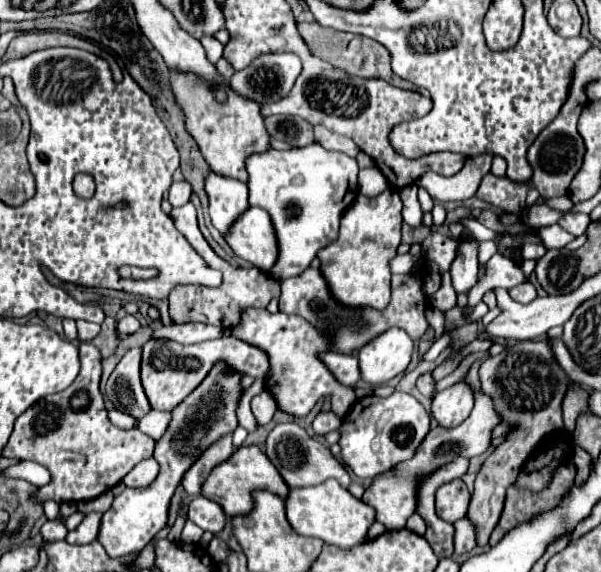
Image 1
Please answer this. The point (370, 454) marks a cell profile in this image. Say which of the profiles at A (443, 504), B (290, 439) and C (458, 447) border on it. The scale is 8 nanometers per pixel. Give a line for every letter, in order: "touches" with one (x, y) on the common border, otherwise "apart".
A: apart
B: touches (347, 467)
C: touches (403, 460)

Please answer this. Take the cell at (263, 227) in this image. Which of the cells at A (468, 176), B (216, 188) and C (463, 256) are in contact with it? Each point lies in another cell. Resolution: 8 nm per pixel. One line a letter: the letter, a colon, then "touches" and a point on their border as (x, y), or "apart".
A: apart
B: touches (236, 220)
C: apart

